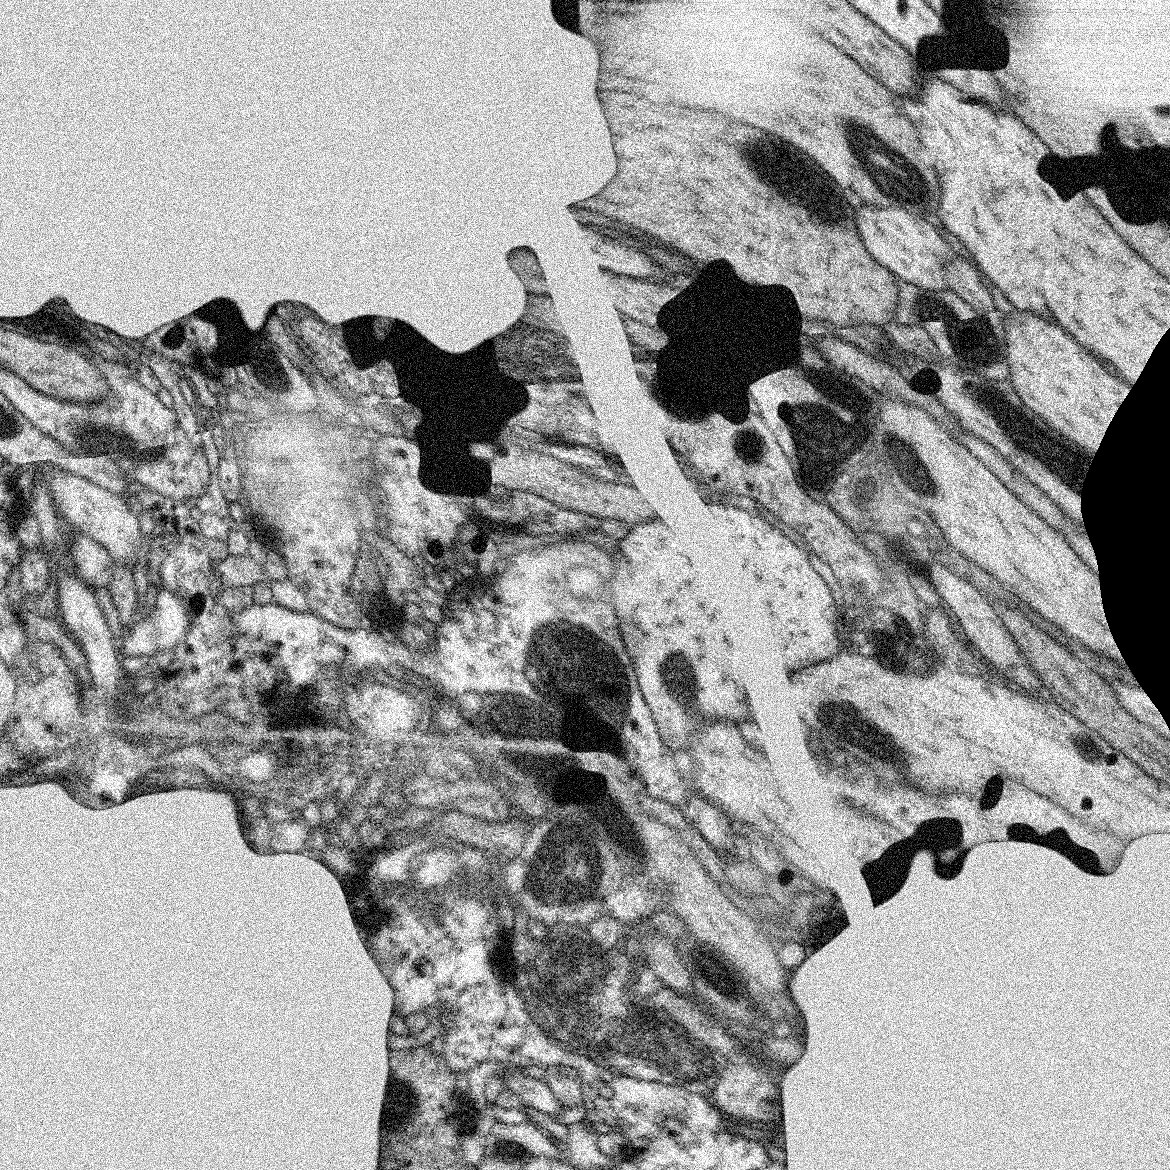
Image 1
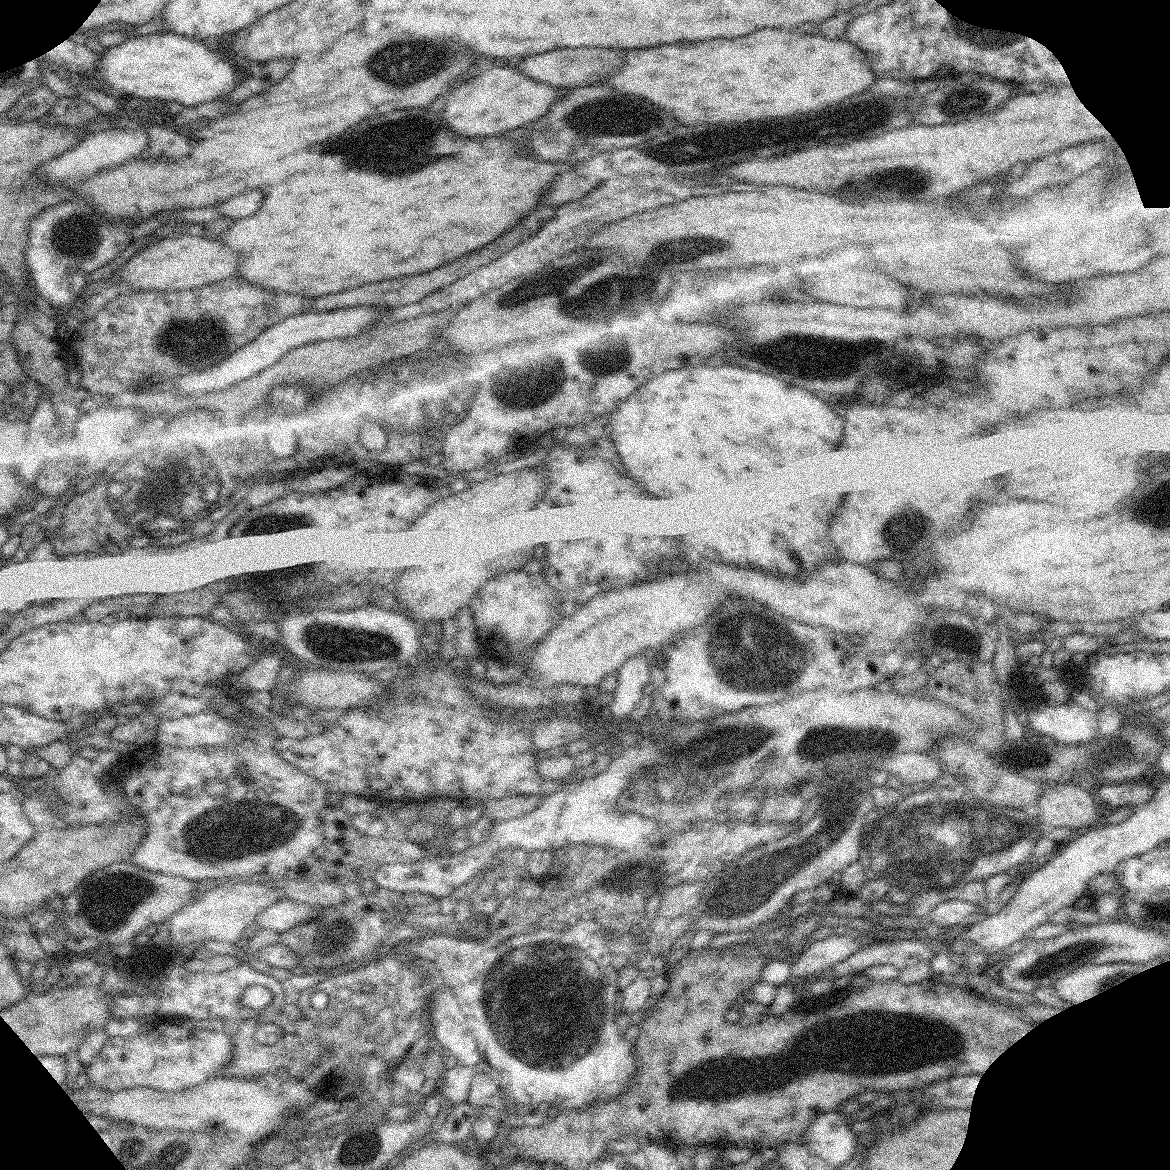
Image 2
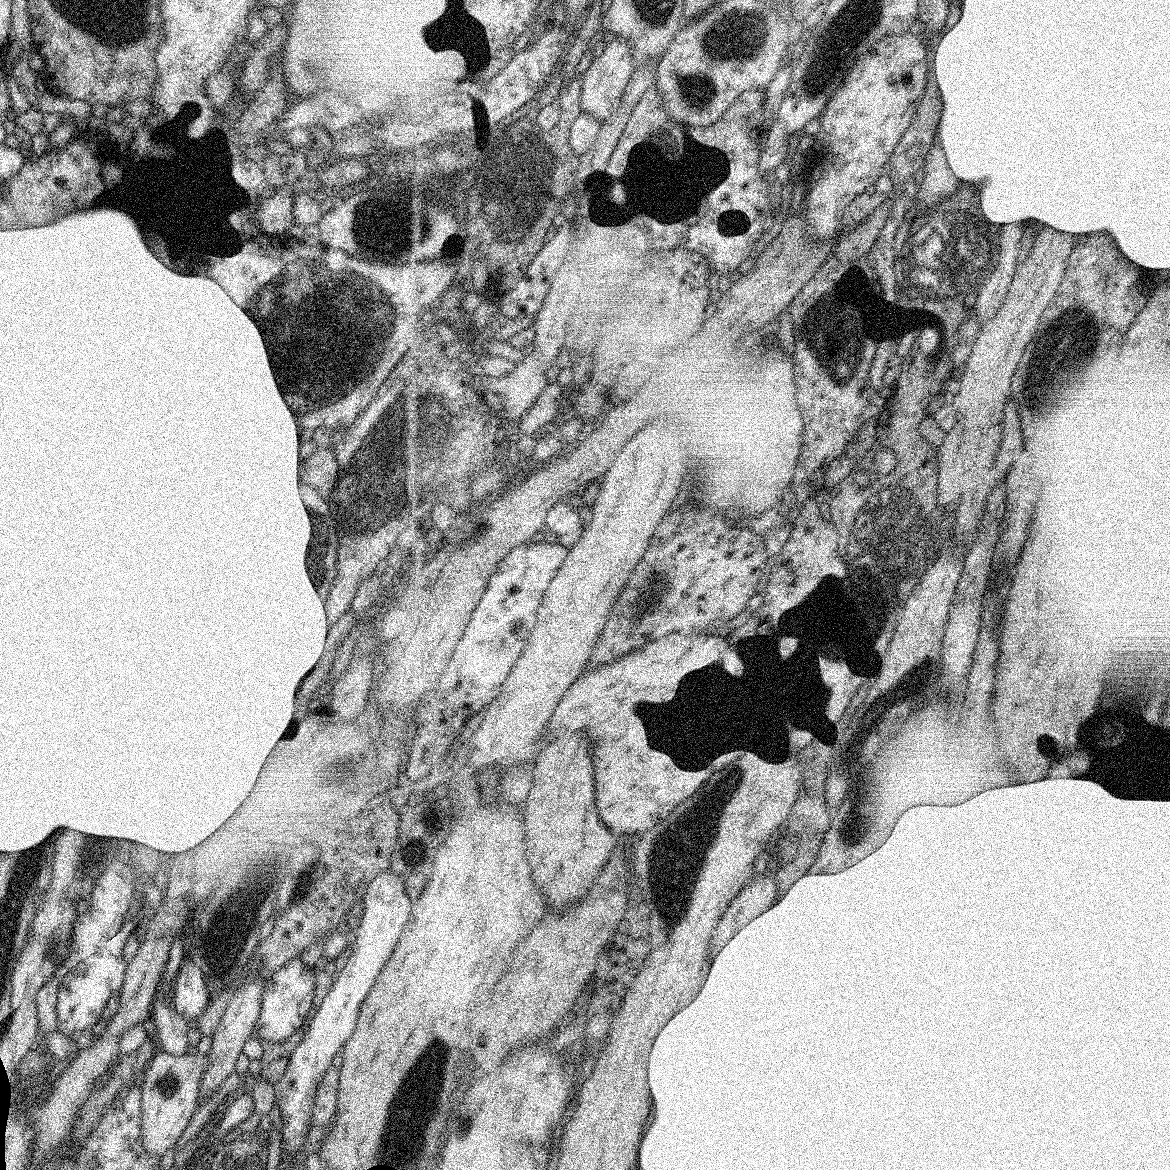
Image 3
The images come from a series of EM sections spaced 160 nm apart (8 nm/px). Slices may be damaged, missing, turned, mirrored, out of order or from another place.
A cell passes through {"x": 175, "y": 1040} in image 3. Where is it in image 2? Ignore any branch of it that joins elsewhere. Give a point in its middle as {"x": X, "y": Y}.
{"x": 1061, "y": 883}

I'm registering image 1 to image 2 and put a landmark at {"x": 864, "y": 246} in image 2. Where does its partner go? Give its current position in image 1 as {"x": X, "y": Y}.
{"x": 985, "y": 544}

